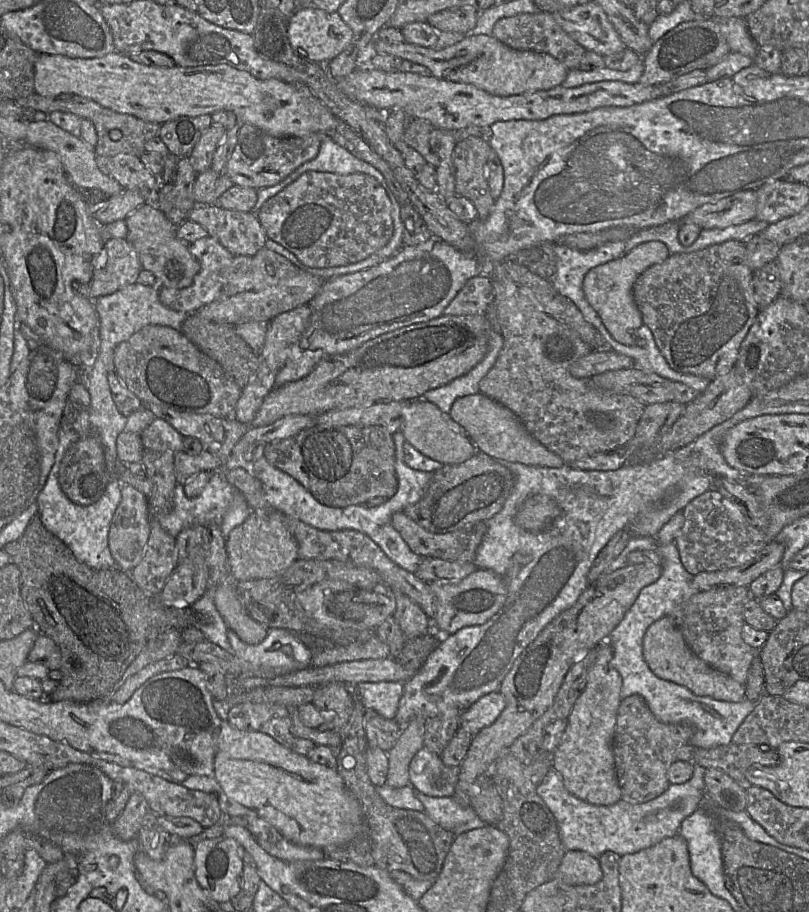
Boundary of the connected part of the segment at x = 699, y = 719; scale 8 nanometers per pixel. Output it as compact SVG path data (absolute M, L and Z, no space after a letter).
M675 543L658 546L658 552L662 557L661 577L642 589L607 640L613 648L613 666L622 677L621 696L623 699L631 695L641 696L655 717L663 723L692 726L694 734L689 744L696 748L711 749L728 745L756 704L747 698L733 703L695 695L684 686L657 677L644 658L644 638L649 627L661 618L671 615L683 602L700 592L693 586L694 575L685 569Z

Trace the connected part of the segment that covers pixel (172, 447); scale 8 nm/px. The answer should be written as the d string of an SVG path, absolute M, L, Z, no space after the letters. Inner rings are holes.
M155 418L155 420L140 434L145 450L166 451L173 453L183 451L183 436L167 421Z

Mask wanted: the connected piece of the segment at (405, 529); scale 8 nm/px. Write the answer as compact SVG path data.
M403 512L393 514L391 524L409 548L421 557L434 557L456 562L474 562L486 531L486 521L446 534L431 533Z

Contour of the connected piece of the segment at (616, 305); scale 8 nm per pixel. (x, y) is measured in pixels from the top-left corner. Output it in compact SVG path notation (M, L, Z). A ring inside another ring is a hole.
M649 241L636 246L616 260L592 268L585 275L582 285L585 297L617 342L626 346L637 344L635 334L643 325L643 318L633 297L633 285L646 269L662 263L669 255L668 248L663 242Z

